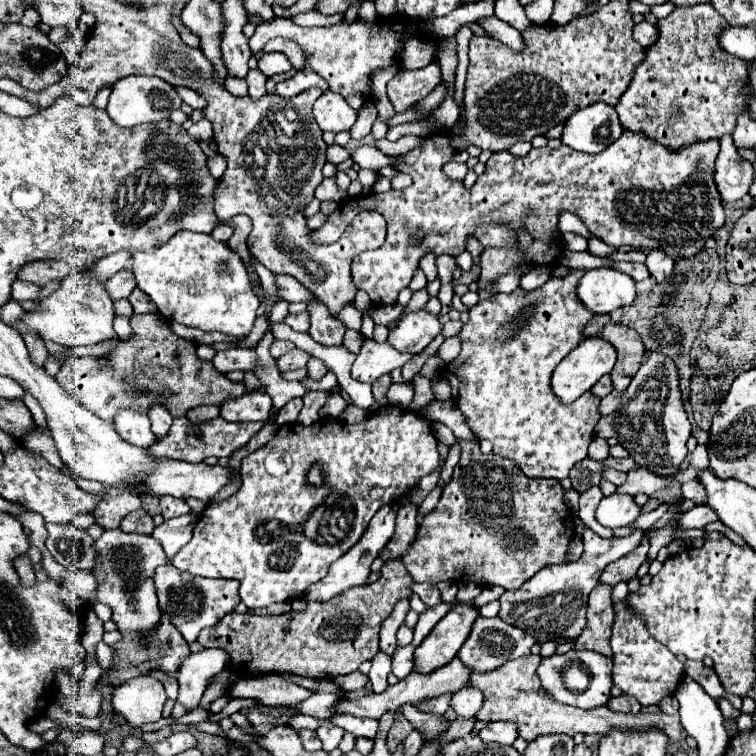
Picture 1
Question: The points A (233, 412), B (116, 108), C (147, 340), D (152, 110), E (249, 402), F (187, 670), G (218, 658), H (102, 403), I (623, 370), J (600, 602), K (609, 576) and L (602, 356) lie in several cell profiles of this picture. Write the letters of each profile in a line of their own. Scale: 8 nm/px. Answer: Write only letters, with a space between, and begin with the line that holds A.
A E
B D
C H
F G
I
J
K
L

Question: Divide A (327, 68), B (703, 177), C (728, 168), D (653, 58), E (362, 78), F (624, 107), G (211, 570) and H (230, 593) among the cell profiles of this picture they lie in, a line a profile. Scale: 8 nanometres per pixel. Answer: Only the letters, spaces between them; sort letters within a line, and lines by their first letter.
A E
B
C
D F
G
H

